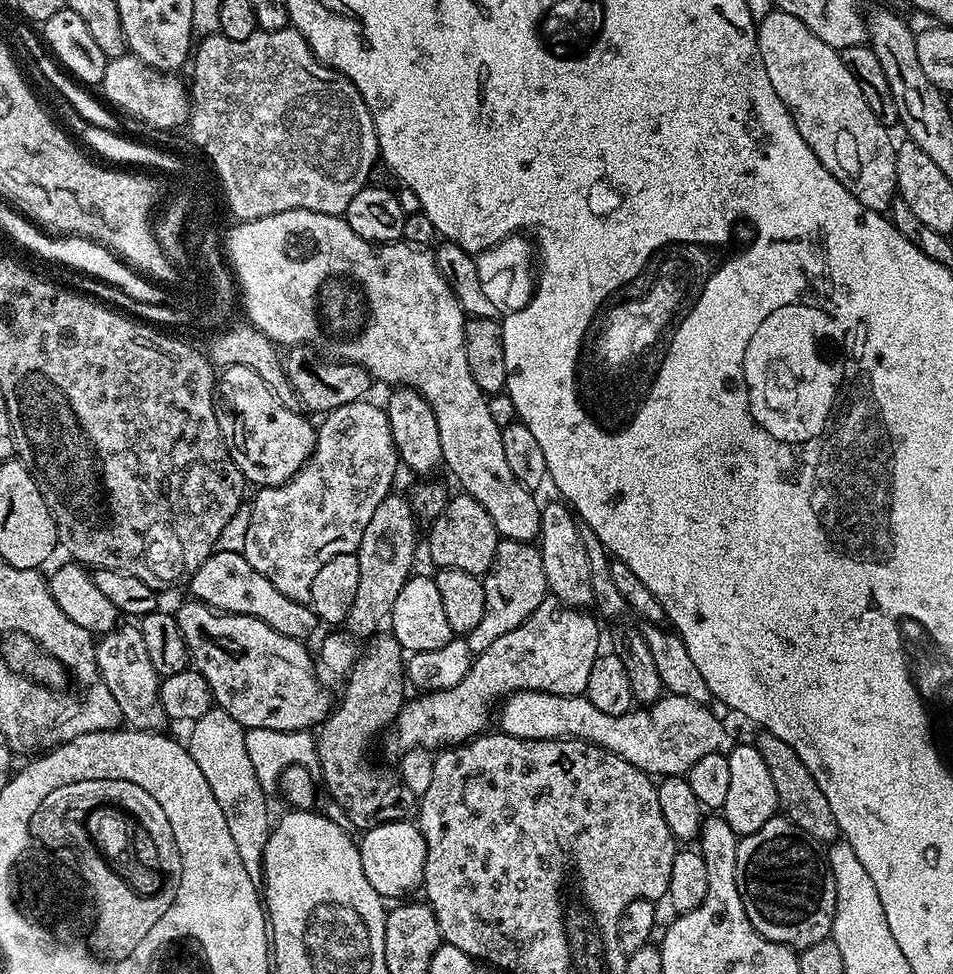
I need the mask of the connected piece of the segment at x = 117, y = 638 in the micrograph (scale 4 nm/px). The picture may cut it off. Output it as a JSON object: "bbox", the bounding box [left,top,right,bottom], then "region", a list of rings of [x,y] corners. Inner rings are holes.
{"bbox":[96,622,166,732],"region":[[[124,622],[113,632],[99,637],[96,640],[96,661],[102,682],[106,682],[110,694],[114,694],[114,702],[118,702],[118,710],[122,710],[123,723],[138,732],[161,731],[166,724],[160,701],[162,677],[150,662],[139,627],[135,623]]]}

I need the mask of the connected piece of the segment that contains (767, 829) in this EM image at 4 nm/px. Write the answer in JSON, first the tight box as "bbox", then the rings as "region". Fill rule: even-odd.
{"bbox":[736,816,836,950],"region":[[[772,816],[754,834],[739,837],[736,877],[742,906],[746,906],[750,922],[767,940],[803,950],[831,937],[836,909],[832,871],[817,841],[798,830],[787,816]]]}

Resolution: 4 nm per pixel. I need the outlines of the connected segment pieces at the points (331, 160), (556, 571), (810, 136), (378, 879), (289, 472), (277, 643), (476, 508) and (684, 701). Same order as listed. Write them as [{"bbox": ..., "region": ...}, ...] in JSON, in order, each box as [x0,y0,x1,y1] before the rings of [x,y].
[{"bbox":[190,26,380,221],"region":[[[289,26],[273,32],[258,30],[242,42],[234,42],[219,34],[205,36],[195,45],[191,68],[190,92],[194,97],[190,104],[192,140],[208,155],[207,163],[214,169],[215,175],[218,177],[219,187],[222,189],[223,199],[228,199],[228,208],[237,216],[235,218],[237,221],[257,220],[263,216],[278,214],[282,210],[294,210],[295,208],[339,216],[344,213],[346,206],[350,206],[350,198],[354,198],[354,194],[358,194],[358,190],[362,190],[369,183],[368,175],[371,174],[372,167],[378,164],[380,154],[370,110],[366,106],[358,86],[354,86],[354,82],[350,82],[350,78],[346,78],[335,68],[328,68],[321,62],[312,53],[306,38],[302,38],[302,34],[297,28]]]},{"bbox":[538,503,592,609],"region":[[[545,503],[540,510],[538,547],[546,570],[549,593],[571,608],[587,609],[592,604],[592,577],[588,575],[586,550],[580,541],[581,525],[567,503]]]},{"bbox":[756,10,898,213],"region":[[[773,10],[766,14],[766,18],[762,18],[757,23],[756,41],[762,54],[762,66],[766,66],[766,74],[770,77],[770,86],[774,86],[774,90],[778,93],[778,98],[782,98],[786,110],[790,110],[790,118],[794,118],[794,126],[798,126],[798,134],[802,134],[802,138],[806,138],[806,146],[810,146],[810,150],[814,150],[818,162],[822,162],[822,166],[826,166],[826,170],[830,170],[830,174],[834,174],[834,178],[838,178],[838,182],[842,182],[842,186],[846,186],[846,190],[850,190],[850,194],[854,194],[854,198],[858,198],[858,202],[863,208],[887,213],[891,209],[892,201],[898,196],[896,190],[897,145],[892,144],[892,136],[888,133],[891,131],[882,122],[878,122],[878,118],[874,118],[874,110],[870,110],[870,105],[866,103],[862,89],[858,86],[858,82],[854,82],[854,74],[850,74],[850,70],[846,70],[846,62],[842,62],[839,51],[826,46],[826,42],[822,42],[822,38],[818,38],[818,34],[814,34],[808,29],[806,22],[798,22],[798,18],[794,18],[794,14],[786,14],[779,10]]]},{"bbox":[359,821,426,900],"region":[[[413,821],[382,823],[367,829],[359,839],[362,870],[366,880],[377,894],[386,900],[405,897],[410,890],[423,883],[426,860],[426,844],[423,834]]]},{"bbox":[216,366,316,488],"region":[[[230,366],[219,373],[216,390],[216,417],[230,458],[249,485],[277,488],[286,483],[312,456],[316,428],[307,415],[278,402],[274,390],[246,366]]]},{"bbox":[174,598,334,732],"region":[[[188,598],[180,609],[175,609],[174,615],[178,630],[182,630],[182,638],[186,638],[191,663],[202,674],[202,678],[206,678],[215,707],[230,714],[245,730],[265,728],[307,732],[323,724],[328,713],[332,711],[334,696],[332,700],[331,694],[324,689],[323,682],[316,677],[318,664],[313,653],[312,656],[308,653],[309,645],[305,641],[286,638],[286,634],[278,634],[278,630],[266,626],[266,622],[253,616],[217,612],[209,604],[195,598]]]},{"bbox":[428,494,501,577],"region":[[[467,494],[453,495],[445,503],[444,509],[435,520],[431,521],[428,532],[428,556],[436,563],[437,569],[466,570],[466,574],[483,577],[492,569],[496,547],[501,542],[501,535],[496,531],[494,518],[486,514],[482,502]]]},{"bbox":[498,690,729,778],"region":[[[522,690],[503,697],[498,708],[499,731],[523,740],[585,740],[587,744],[596,744],[618,754],[653,778],[684,776],[698,758],[724,752],[729,747],[728,732],[710,709],[708,704],[690,702],[690,698],[664,694],[654,704],[615,716],[602,714],[602,710],[583,694],[563,696]]]}]

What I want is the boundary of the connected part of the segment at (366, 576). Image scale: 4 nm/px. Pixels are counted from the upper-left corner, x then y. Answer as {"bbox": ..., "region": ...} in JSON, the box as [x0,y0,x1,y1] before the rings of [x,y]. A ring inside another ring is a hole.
{"bbox":[346,494,418,638],"region":[[[390,494],[378,502],[370,523],[362,534],[362,542],[356,547],[358,558],[358,594],[346,621],[347,635],[353,638],[371,638],[381,631],[380,623],[392,615],[394,601],[409,576],[413,575],[412,563],[416,560],[416,524],[418,517],[407,495]]]}

